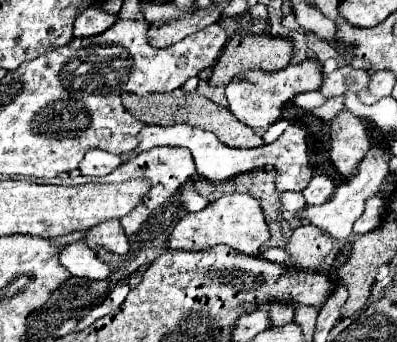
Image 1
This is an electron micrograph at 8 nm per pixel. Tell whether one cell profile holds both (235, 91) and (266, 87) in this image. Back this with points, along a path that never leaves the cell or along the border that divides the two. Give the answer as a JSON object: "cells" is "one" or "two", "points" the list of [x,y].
{"cells":"one","points":[[251,87]]}

